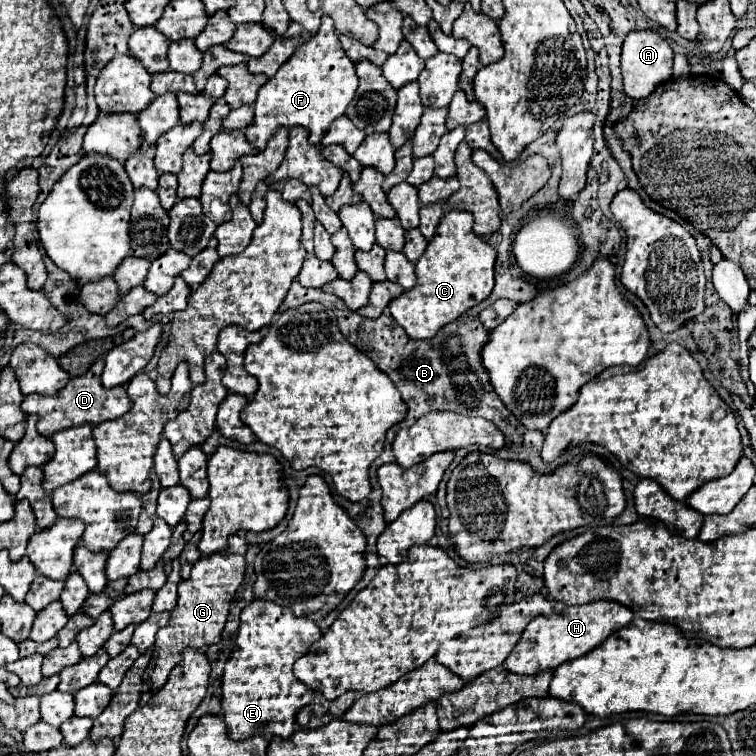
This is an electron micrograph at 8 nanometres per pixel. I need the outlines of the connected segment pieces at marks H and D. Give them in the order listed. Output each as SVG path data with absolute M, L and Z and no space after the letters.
M593 601L581 607L569 607L555 603L551 617L535 617L523 631L517 647L511 651L503 667L517 675L539 675L543 671L555 671L561 663L573 661L599 647L611 633L629 625L633 611L613 601Z
M99 357L91 369L81 375L81 377L73 377L67 387L63 387L55 399L53 395L27 395L21 403L21 409L29 415L29 413L35 413L39 415L39 421L37 421L37 431L45 437L51 437L53 433L61 431L61 429L67 429L71 425L85 425L85 423L91 423L91 425L99 425L103 421L111 421L111 419L117 419L121 415L125 415L129 409L131 409L131 401L127 397L127 391L123 387L113 387L113 389L105 389L103 383L101 383L101 371L105 367L105 361Z

